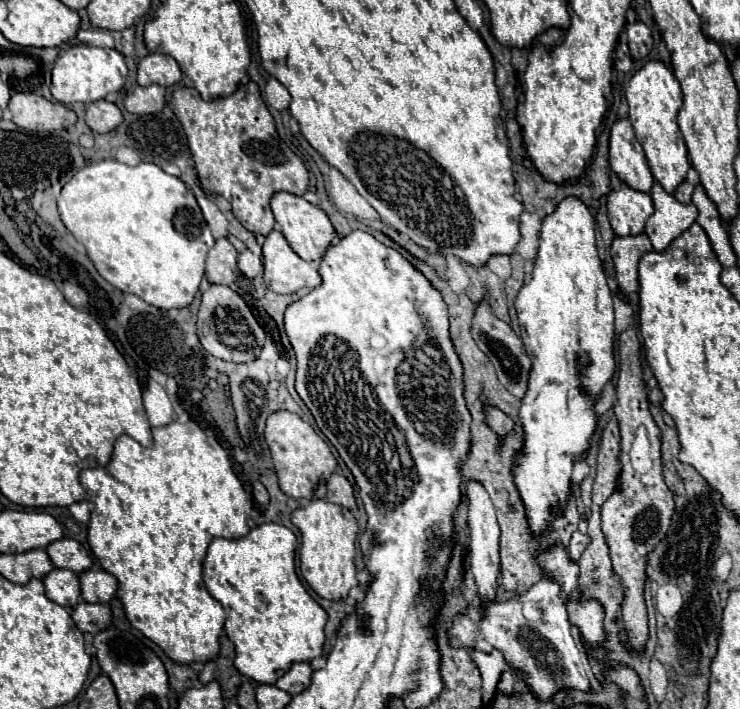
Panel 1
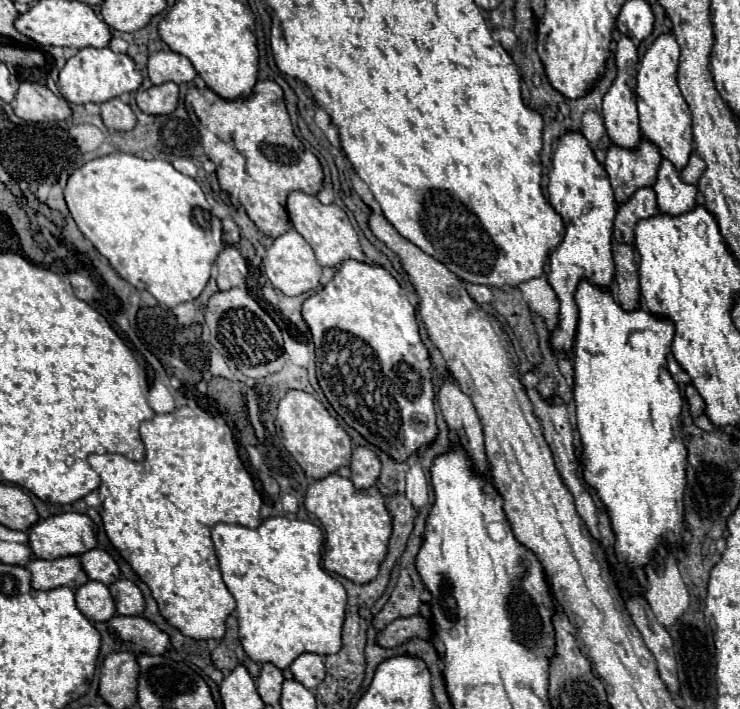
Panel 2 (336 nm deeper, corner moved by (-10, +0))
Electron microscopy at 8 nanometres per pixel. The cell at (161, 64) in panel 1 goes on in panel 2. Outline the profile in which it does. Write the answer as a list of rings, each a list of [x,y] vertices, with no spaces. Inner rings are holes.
[[[160,50],[148,58],[148,76],[152,84],[166,84],[166,82],[192,82],[196,70],[192,62],[176,52]]]

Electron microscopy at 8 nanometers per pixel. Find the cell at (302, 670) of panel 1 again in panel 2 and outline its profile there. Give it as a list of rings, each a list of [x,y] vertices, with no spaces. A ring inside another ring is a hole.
[[[300,654],[290,666],[294,678],[304,684],[304,688],[314,690],[324,680],[324,662],[318,654]]]

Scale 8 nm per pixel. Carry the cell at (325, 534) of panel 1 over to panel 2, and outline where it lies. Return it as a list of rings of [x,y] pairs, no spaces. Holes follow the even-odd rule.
[[[330,474],[330,476],[310,484],[306,498],[304,498],[304,508],[308,512],[312,512],[326,530],[324,558],[322,558],[324,568],[332,574],[348,578],[354,584],[368,584],[370,580],[374,580],[380,570],[380,564],[386,556],[386,546],[390,540],[390,532],[392,532],[392,518],[384,506],[384,498],[380,496],[380,492],[376,488],[374,488],[374,492],[356,490],[348,478],[342,478],[338,474]]]

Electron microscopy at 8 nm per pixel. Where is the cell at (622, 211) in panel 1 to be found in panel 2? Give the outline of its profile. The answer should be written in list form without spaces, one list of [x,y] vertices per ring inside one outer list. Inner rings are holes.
[[[644,140],[636,150],[624,150],[612,146],[606,154],[606,172],[618,204],[628,202],[636,190],[644,186],[654,186],[662,156],[658,148]]]

